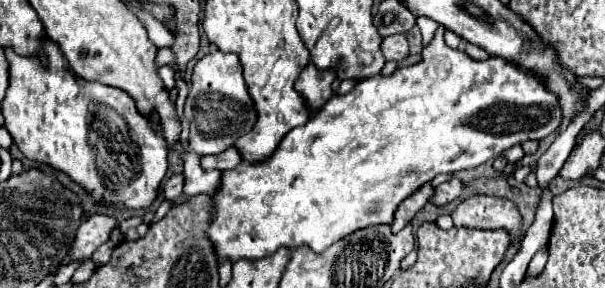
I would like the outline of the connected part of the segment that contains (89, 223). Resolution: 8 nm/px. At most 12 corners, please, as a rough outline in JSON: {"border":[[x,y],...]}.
{"border":[[89,216],[77,230],[71,260],[87,260],[109,240],[117,218]]}

